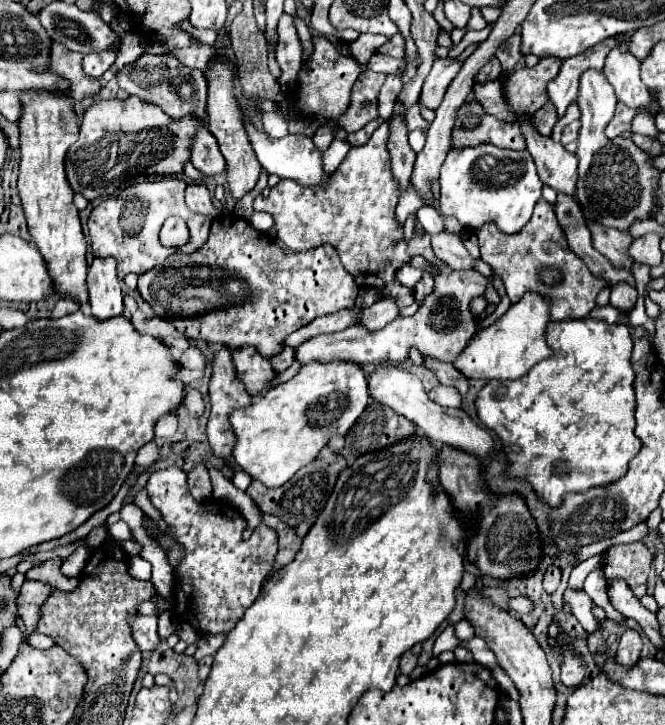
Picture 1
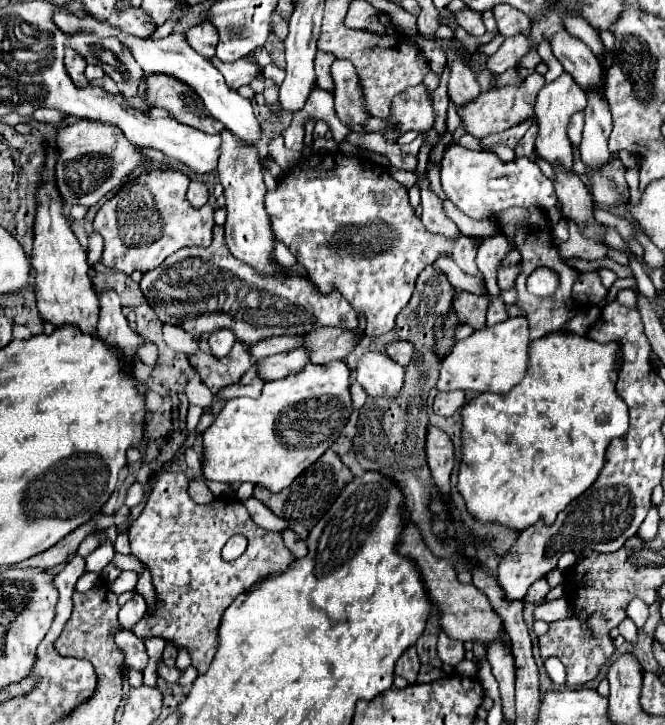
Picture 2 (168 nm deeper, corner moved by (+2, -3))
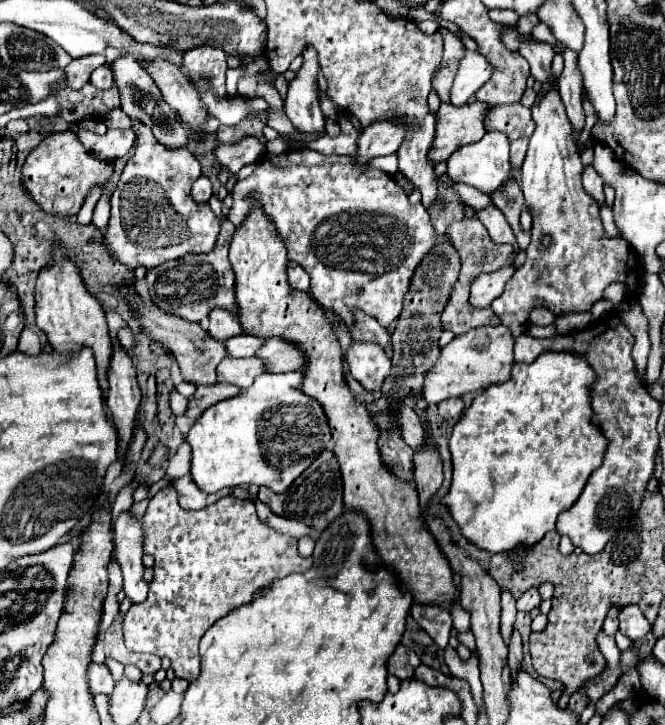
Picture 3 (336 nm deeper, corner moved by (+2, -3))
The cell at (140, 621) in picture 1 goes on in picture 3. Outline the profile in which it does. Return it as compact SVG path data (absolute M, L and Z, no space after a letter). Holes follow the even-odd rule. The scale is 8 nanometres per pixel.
M122 511L114 523L114 541L116 541L114 555L124 575L124 591L132 599L132 603L140 603L146 599L148 593L148 583L142 579L144 573L142 519L136 519L130 511Z

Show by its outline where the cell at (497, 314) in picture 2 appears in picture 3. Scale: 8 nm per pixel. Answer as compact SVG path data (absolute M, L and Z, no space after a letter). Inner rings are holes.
M550 89L550 91L546 93L546 97L544 97L542 101L538 101L538 103L532 107L532 117L534 117L534 121L536 121L536 131L534 131L534 135L530 137L528 153L526 153L526 159L524 159L524 163L522 163L522 167L520 167L520 185L522 185L522 191L524 191L526 207L528 207L530 215L532 215L532 243L530 243L528 249L526 249L526 261L524 261L524 265L520 265L518 271L514 273L514 277L508 281L508 293L502 293L502 295L500 295L498 299L494 299L494 303L492 303L492 311L500 317L502 325L506 325L506 327L512 331L514 337L518 337L520 333L524 333L526 327L530 325L530 311L536 307L536 299L542 299L542 305L544 305L546 309L550 309L554 315L582 313L582 311L590 311L596 301L604 299L604 289L606 289L610 283L620 281L620 283L626 285L626 289L638 291L640 285L642 285L642 279L644 279L644 269L642 269L642 265L640 265L640 261L638 261L638 255L636 255L636 259L632 259L632 247L626 245L624 239L616 239L616 237L604 235L604 227L602 227L600 213L598 213L598 203L596 203L596 201L592 199L592 195L588 195L588 193L584 191L584 187L582 187L582 171L584 171L584 165L582 165L580 153L578 153L578 149L576 149L576 139L572 137L572 123L570 123L570 119L566 117L566 111L564 111L564 103L562 103L562 99L560 99L560 93L558 93L556 89ZM544 235L550 237L550 245L546 245L546 247L542 245L542 237L544 237Z

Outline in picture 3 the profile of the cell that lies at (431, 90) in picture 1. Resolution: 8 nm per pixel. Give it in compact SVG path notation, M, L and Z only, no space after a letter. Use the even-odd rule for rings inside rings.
M394 119L390 123L382 121L366 127L356 141L356 157L354 157L356 165L360 165L360 169L368 169L368 163L374 157L396 153L404 139L404 133L406 127L404 121L400 119Z

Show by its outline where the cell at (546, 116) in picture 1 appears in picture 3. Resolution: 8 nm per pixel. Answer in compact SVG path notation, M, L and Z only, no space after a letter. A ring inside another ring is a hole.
M518 139L510 143L510 159L512 159L512 169L520 169L524 157L526 157L526 149L528 149L528 139Z

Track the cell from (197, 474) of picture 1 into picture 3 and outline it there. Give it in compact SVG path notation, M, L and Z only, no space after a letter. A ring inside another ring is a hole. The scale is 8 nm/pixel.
M176 389L170 393L170 409L174 411L174 415L184 415L184 407L188 405L188 399L186 397L182 397Z

